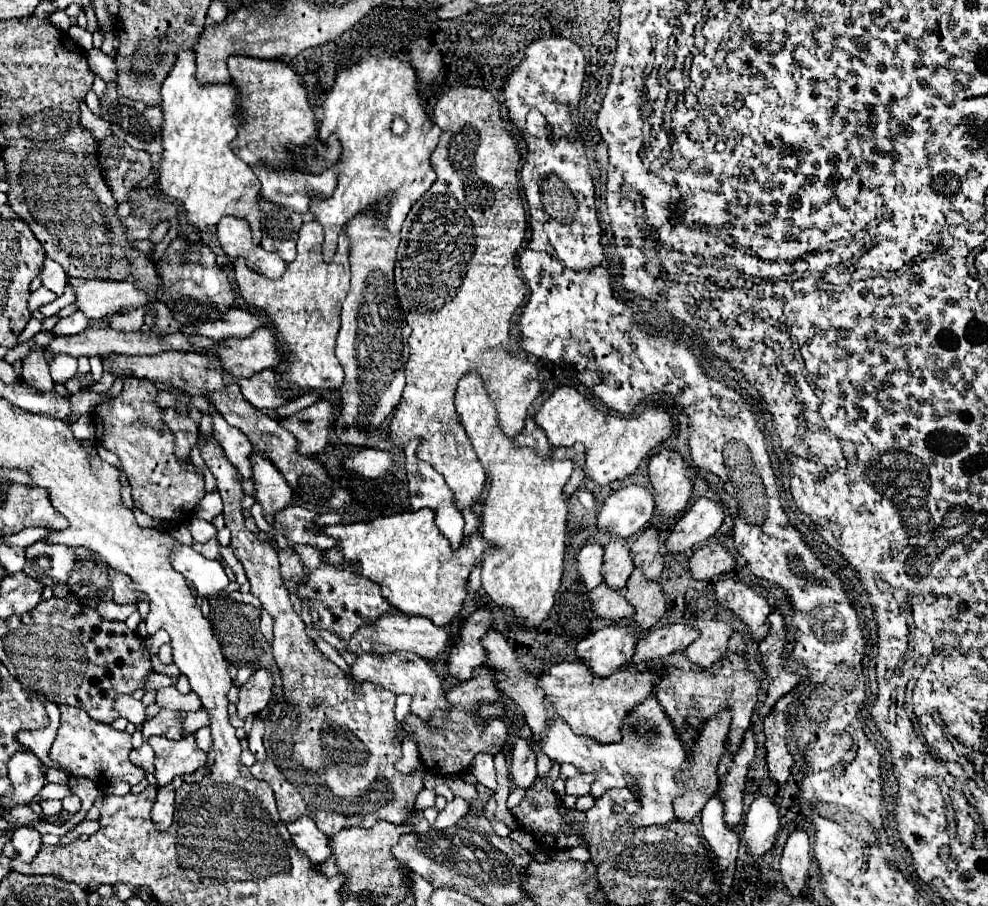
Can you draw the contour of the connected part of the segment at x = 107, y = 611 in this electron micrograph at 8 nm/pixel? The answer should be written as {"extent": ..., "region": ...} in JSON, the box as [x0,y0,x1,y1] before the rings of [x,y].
{"extent":[97,602,137,620],"region":[[[101,602],[97,612],[107,620],[127,620],[131,612],[137,610],[137,604],[117,604],[117,602]]]}

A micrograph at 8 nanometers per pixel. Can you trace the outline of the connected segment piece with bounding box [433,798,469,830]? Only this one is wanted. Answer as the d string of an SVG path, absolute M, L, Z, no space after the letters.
M455 798L453 802L447 802L447 806L439 812L437 820L435 820L435 828L437 830L445 830L449 826L455 826L455 822L465 816L469 812L469 802L463 798Z

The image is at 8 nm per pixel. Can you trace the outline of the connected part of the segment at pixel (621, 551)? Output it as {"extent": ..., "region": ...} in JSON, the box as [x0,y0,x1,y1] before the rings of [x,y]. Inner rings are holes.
{"extent":[603,538,635,590],"region":[[[613,538],[609,544],[605,544],[603,576],[613,590],[623,588],[633,570],[635,570],[635,564],[631,558],[631,550],[623,538]]]}

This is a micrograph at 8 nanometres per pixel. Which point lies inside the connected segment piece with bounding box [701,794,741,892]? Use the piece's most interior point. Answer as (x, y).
(725, 841)

